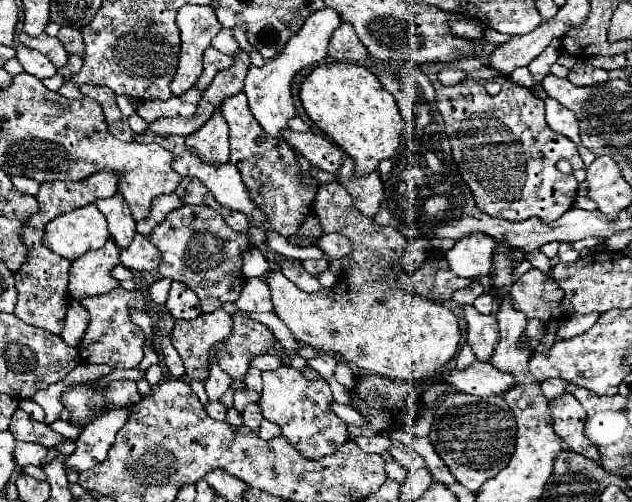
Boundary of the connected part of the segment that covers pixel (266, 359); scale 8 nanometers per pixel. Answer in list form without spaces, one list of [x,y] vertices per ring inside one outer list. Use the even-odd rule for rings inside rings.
[[[262,354],[262,356],[254,356],[250,362],[254,368],[258,370],[276,370],[278,366],[282,366],[282,362],[274,356],[274,354]]]

